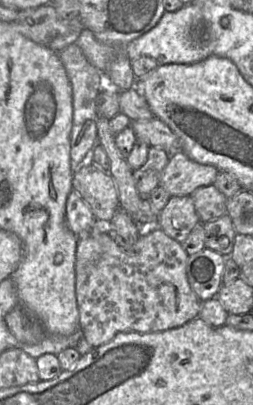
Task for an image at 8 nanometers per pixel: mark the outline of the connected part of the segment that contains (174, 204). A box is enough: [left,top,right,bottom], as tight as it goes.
[157,196,199,244]

